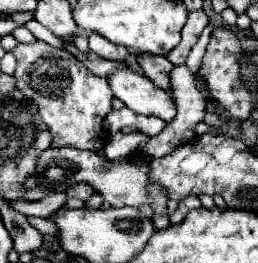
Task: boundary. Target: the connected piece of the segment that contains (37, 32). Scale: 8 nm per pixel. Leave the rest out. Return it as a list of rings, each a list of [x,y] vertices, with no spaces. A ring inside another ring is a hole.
[[[35,19],[28,21],[23,24],[28,28],[28,30],[37,38],[45,41],[53,47],[64,48],[63,40],[60,40],[58,37],[55,37],[51,31],[49,31],[46,27],[43,27],[38,21]]]

